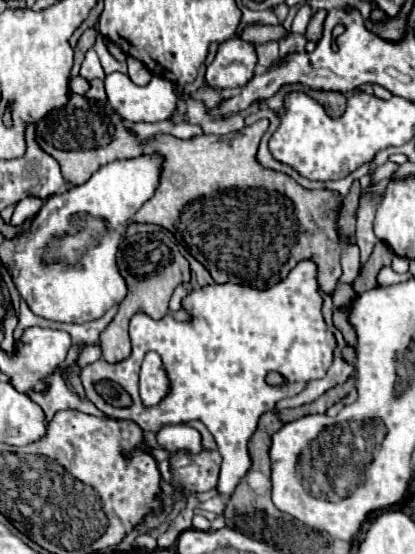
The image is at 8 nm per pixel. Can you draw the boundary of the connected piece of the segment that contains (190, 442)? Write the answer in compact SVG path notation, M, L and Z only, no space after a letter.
M170 424L170 426L164 426L158 432L158 442L168 452L176 452L180 448L188 448L190 452L200 452L202 450L200 432L196 428L186 426L186 424Z

